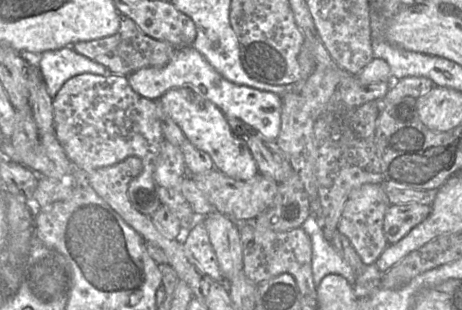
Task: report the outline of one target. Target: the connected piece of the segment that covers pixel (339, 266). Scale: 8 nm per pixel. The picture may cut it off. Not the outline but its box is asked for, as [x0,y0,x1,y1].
[301,216,356,287]

